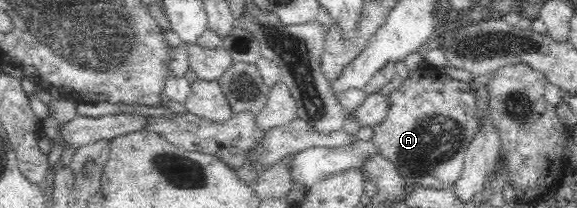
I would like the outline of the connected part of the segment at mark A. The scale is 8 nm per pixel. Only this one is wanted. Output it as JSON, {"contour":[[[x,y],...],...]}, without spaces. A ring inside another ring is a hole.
{"contour":[[[422,48],[420,50],[420,54],[422,58],[420,65],[415,70],[411,70],[409,72],[408,78],[402,82],[401,86],[399,86],[397,90],[389,94],[389,112],[387,112],[387,116],[385,116],[383,122],[373,126],[374,132],[372,141],[375,145],[379,146],[379,149],[381,149],[381,155],[387,158],[387,160],[390,160],[395,167],[397,167],[397,170],[401,173],[401,175],[403,175],[403,177],[407,177],[407,179],[415,181],[425,187],[436,189],[450,188],[460,176],[463,166],[463,157],[466,153],[467,146],[471,144],[471,140],[473,140],[475,132],[478,131],[477,126],[479,126],[479,121],[477,121],[477,114],[475,112],[476,98],[469,87],[469,83],[453,79],[453,77],[447,75],[447,73],[443,70],[431,65],[430,62],[427,62],[426,48]]]}

